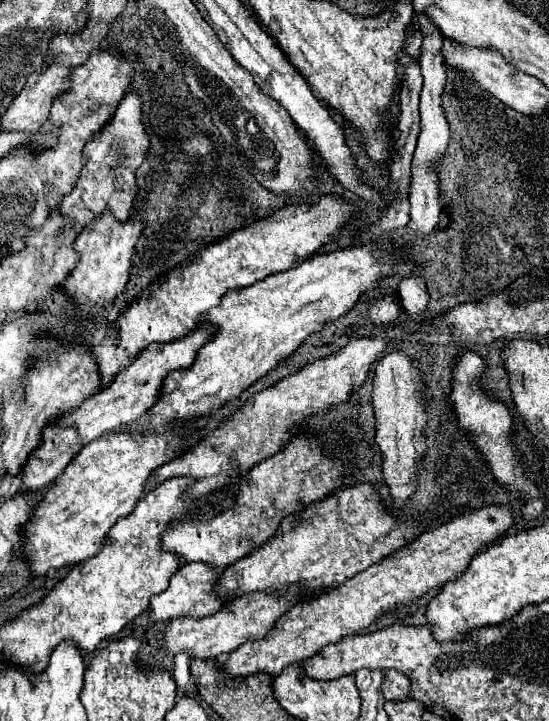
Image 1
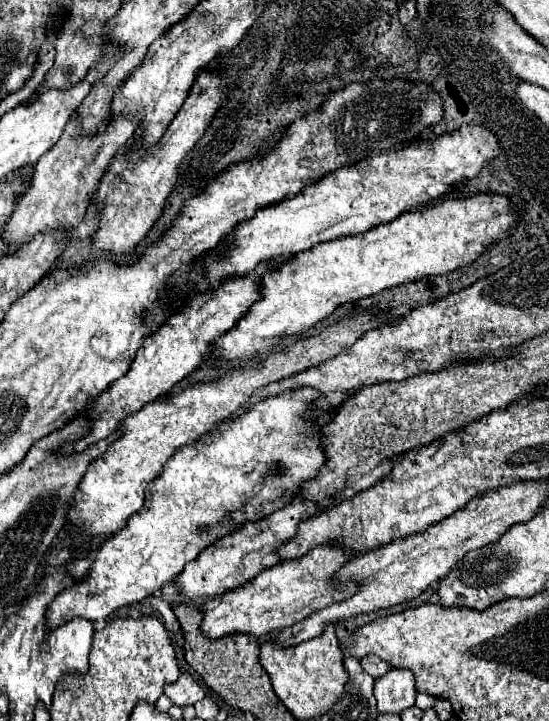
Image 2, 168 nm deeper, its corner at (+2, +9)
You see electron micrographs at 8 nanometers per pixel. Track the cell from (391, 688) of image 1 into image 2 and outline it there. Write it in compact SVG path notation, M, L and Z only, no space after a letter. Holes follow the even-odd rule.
M373 654L361 658L361 666L363 666L365 672L369 672L373 678L381 678L381 676L385 676L385 674L391 670L391 666L389 666L385 660L381 660L381 658L373 656Z

